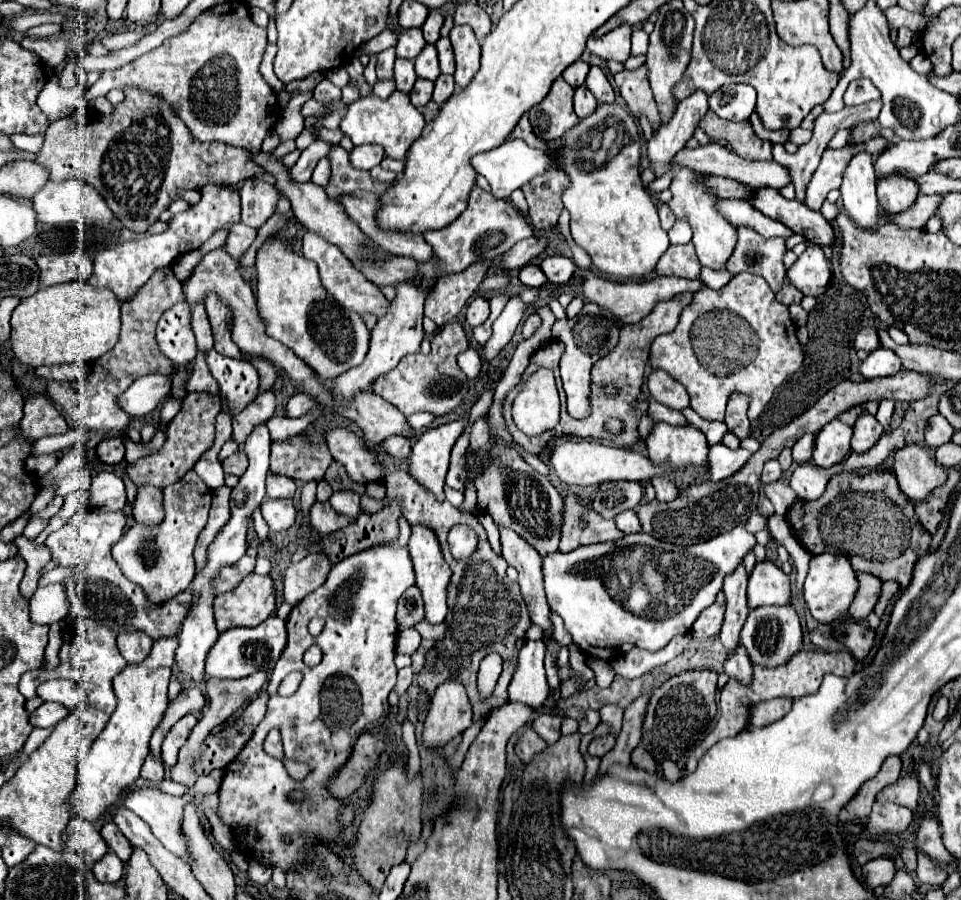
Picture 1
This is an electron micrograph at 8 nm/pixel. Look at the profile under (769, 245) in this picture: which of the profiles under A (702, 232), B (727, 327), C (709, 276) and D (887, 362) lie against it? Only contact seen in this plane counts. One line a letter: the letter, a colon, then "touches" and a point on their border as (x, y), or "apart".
A: touches (733, 248)
B: touches (757, 275)
C: touches (728, 271)
D: apart

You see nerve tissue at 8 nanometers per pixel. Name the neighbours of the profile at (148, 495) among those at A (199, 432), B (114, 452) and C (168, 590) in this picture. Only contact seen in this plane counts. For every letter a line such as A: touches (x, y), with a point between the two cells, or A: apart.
A: touches (151, 485)
B: apart
C: touches (162, 513)

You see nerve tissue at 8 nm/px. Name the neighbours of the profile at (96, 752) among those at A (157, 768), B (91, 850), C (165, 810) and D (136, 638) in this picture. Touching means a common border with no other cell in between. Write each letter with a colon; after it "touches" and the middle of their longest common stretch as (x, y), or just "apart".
A: touches (143, 763)
B: touches (84, 819)
C: touches (124, 794)
D: touches (145, 656)

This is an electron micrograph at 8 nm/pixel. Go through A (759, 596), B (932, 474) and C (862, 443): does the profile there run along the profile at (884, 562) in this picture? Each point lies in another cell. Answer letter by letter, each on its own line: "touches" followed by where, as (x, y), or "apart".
A: apart
B: touches (902, 491)
C: apart

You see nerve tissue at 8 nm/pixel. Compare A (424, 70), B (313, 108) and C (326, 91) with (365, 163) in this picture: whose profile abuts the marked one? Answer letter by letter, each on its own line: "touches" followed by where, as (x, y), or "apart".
A: apart
B: apart
C: apart

